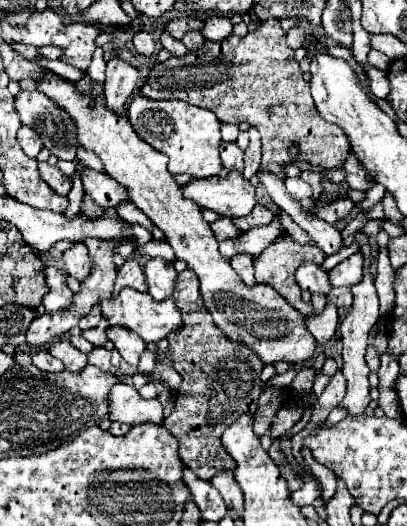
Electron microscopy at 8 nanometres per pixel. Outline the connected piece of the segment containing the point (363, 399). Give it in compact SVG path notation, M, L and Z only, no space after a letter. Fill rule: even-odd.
M363 231L355 233L355 243L359 245L359 253L363 255L363 281L351 287L353 293L353 305L349 309L349 313L345 315L345 319L341 321L341 341L343 341L343 375L347 379L347 393L343 397L343 401L339 403L341 409L347 411L347 417L357 417L365 411L365 407L369 405L369 369L365 363L365 349L367 349L367 337L371 327L377 323L379 317L379 299L377 299L377 291L373 285L373 275L369 271L371 267L371 245L369 245L369 237Z

